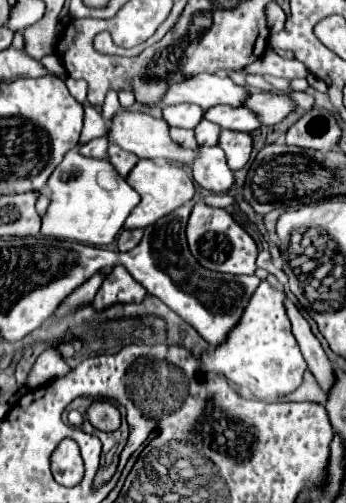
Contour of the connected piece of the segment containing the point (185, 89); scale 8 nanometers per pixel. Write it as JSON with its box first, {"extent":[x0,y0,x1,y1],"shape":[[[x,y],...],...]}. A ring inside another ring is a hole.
{"extent":[162,73,248,109],"shape":[[[200,73],[168,87],[166,95],[162,97],[162,103],[164,105],[196,103],[202,109],[210,109],[214,105],[240,107],[246,95],[248,95],[246,89],[236,85],[228,75]]]}

